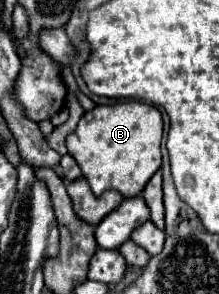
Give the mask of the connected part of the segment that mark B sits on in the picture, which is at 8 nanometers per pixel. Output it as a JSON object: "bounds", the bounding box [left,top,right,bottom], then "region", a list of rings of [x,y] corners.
{"bounds":[66,101,162,197],"region":[[[130,101],[98,105],[92,111],[86,111],[76,131],[66,137],[66,147],[80,165],[82,175],[96,197],[108,189],[116,189],[124,197],[136,197],[160,169],[160,141],[162,113],[154,105]]]}

